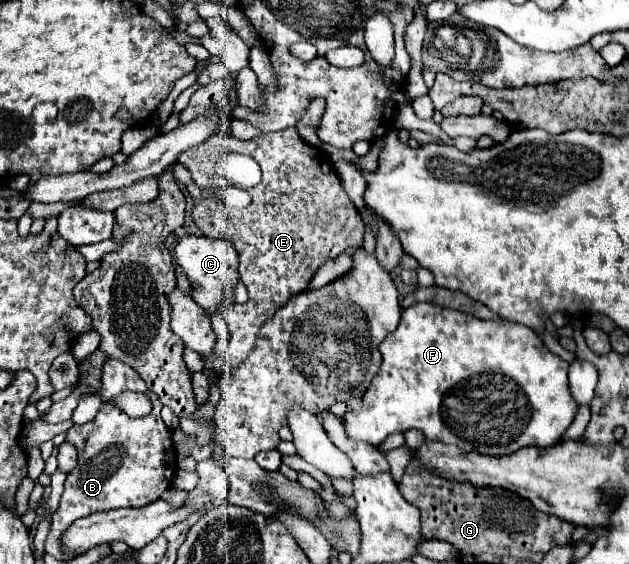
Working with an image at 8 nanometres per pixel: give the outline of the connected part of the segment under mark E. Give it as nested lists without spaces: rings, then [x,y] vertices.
[[[294,127],[264,133],[252,141],[242,141],[218,131],[202,145],[180,153],[178,161],[188,167],[196,185],[224,187],[228,181],[216,175],[216,161],[220,153],[226,151],[250,155],[260,165],[262,181],[248,189],[252,203],[244,209],[228,209],[222,207],[220,199],[198,199],[192,209],[192,219],[206,237],[224,239],[238,251],[238,273],[248,287],[250,299],[244,305],[230,305],[224,311],[224,321],[232,333],[226,353],[234,361],[240,361],[250,353],[260,325],[292,295],[304,291],[320,265],[362,243],[364,223],[354,203],[340,187],[324,149],[310,147],[300,139]]]

